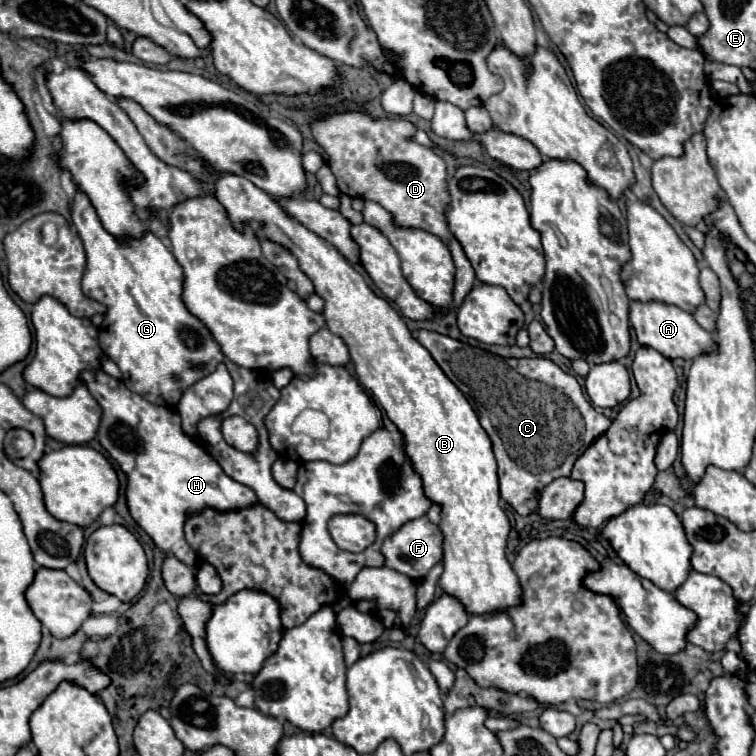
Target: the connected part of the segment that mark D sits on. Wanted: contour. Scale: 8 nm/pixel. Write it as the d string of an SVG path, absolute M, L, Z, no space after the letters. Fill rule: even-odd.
M344 112L314 122L312 134L330 156L328 166L336 176L342 194L378 202L390 214L394 214L398 226L422 228L438 236L446 246L450 246L456 264L456 286L452 306L460 306L464 296L472 290L474 268L446 222L446 208L450 204L446 164L432 148L410 142L410 136L414 134L412 122L404 118L374 120L362 112Z

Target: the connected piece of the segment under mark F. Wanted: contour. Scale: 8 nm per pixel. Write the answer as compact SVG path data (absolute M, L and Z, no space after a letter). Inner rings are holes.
M422 516L420 520L412 520L408 524L404 524L404 528L400 528L400 532L388 536L388 540L384 540L382 544L382 554L386 558L386 566L400 572L400 574L406 574L408 578L412 580L422 580L428 570L438 564L442 560L442 542L444 542L444 536L440 532L440 528L436 524L432 524L426 516Z

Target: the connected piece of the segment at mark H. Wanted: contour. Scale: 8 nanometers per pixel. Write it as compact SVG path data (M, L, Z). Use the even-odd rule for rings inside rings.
M104 370L84 372L82 380L86 382L90 394L98 400L98 404L104 410L100 430L98 430L98 440L104 446L104 450L110 454L110 458L116 460L128 476L126 500L128 500L132 518L146 530L146 534L154 540L154 544L160 550L164 550L170 556L176 556L186 566L198 566L200 560L196 558L196 554L192 552L192 548L188 546L188 542L184 538L186 518L202 514L206 508L212 508L218 512L248 508L258 502L256 492L252 488L232 480L230 476L226 476L224 470L220 466L216 466L212 456L192 436L184 434L184 430L180 426L180 416L176 410L172 410L172 408L168 410L164 406L150 404L142 396L136 396L134 392L130 392L120 380L108 376Z

